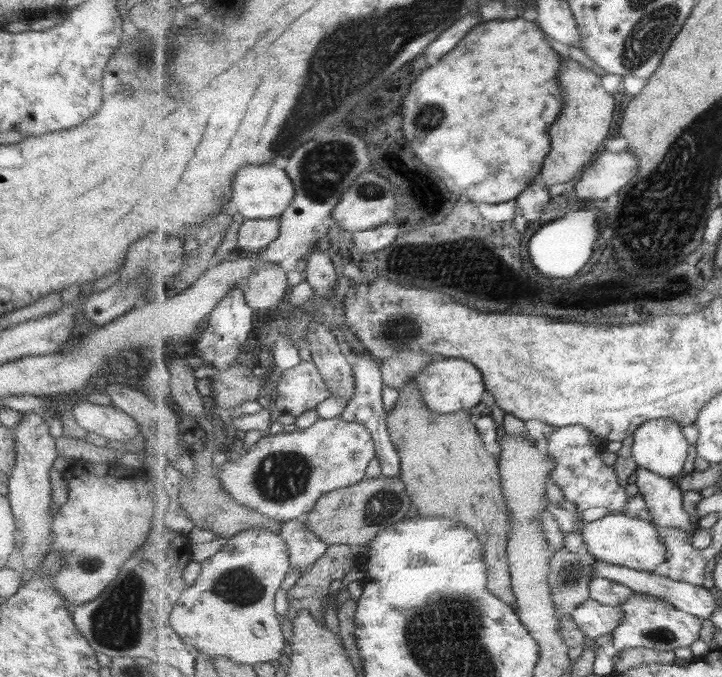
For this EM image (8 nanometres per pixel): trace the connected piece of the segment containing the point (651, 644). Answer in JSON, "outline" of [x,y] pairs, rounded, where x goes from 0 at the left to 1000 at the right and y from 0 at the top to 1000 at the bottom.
{"outline":[[[880,876],[861,892],[861,904],[864,908],[860,911],[857,925],[848,935],[848,948],[855,962],[891,956],[909,962],[932,963],[935,957],[954,957],[957,948],[971,942],[974,914],[960,910],[957,905],[946,904],[925,886],[913,885],[909,880]]]}

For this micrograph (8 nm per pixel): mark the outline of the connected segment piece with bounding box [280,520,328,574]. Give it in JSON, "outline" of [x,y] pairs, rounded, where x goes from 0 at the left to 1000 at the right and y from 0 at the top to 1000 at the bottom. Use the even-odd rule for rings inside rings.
{"outline":[[[416,768],[391,773],[388,789],[402,809],[404,840],[417,848],[436,833],[454,811],[454,804],[424,771]]]}

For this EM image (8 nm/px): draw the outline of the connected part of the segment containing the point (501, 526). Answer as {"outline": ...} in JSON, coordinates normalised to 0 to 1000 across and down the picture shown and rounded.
{"outline":[[[572,558],[553,575],[551,589],[537,609],[537,634],[557,679],[554,705],[580,761],[637,768],[658,781],[673,815],[680,874],[715,901],[704,821],[708,752],[697,733],[690,677],[668,648],[658,614],[647,604],[625,612],[598,607]]]}

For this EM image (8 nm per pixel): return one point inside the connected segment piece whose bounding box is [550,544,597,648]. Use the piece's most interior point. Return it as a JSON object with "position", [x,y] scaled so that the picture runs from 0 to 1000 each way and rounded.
{"position":[791,846]}

